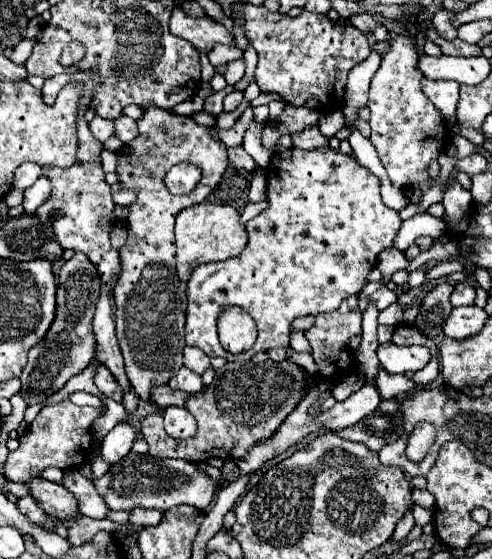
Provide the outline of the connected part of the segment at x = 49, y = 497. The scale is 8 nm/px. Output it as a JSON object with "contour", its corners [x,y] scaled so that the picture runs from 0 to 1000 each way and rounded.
{"contour":[[[59,857],[47,864],[59,871],[59,886],[83,900],[83,911],[116,928],[152,928],[161,921],[152,889],[124,868],[96,857]]]}

